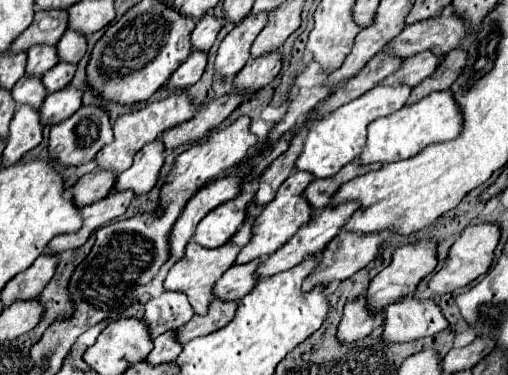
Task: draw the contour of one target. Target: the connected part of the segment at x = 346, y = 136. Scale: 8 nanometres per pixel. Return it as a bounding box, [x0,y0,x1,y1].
[295,85,411,179]

